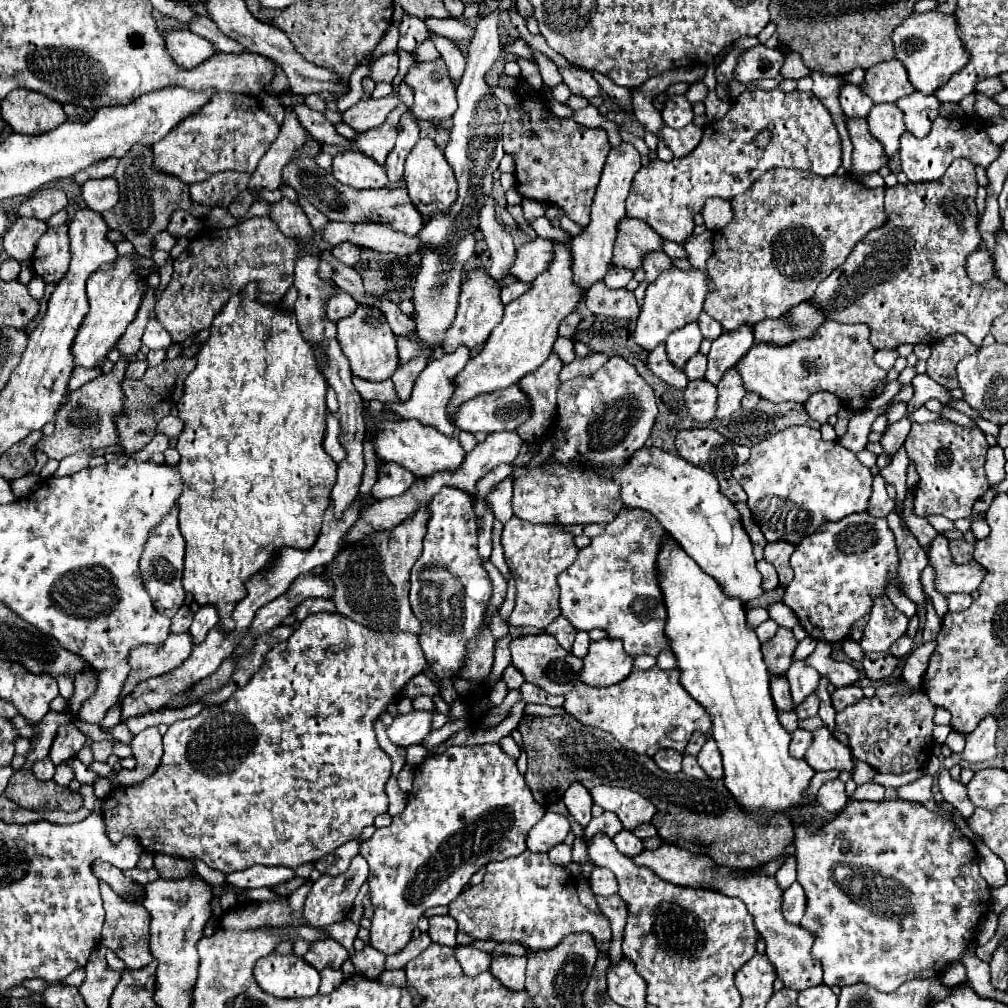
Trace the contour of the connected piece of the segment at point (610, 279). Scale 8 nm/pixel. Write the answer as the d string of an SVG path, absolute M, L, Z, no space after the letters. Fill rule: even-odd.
M614 268L614 270L608 270L608 274L604 276L604 284L610 288L626 288L632 278L634 278L634 274L630 270Z

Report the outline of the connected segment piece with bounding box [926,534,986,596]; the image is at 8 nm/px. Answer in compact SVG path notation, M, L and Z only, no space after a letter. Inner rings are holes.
M938 534L936 540L930 542L930 548L926 552L928 564L934 568L934 584L936 590L942 596L954 594L954 592L974 592L978 590L980 582L986 576L986 570L976 562L970 560L966 564L956 564L950 556L949 540L942 534Z

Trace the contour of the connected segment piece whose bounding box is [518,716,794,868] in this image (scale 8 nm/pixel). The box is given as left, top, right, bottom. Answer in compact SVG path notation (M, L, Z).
M530 716L520 722L518 730L528 754L526 784L530 786L534 800L542 806L562 800L570 782L582 782L588 790L600 784L628 788L646 796L656 806L652 822L664 842L678 848L692 846L696 852L708 854L716 864L734 868L752 868L758 862L770 862L782 856L784 848L794 838L792 824L782 814L774 814L768 826L752 824L744 818L722 780L696 780L684 772L668 774L660 770L650 756L640 756L632 750L628 752L612 734L582 726L572 716Z

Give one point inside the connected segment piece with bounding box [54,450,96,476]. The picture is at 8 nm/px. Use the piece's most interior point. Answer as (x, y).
(70, 464)

